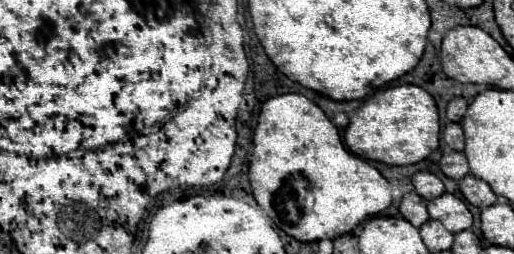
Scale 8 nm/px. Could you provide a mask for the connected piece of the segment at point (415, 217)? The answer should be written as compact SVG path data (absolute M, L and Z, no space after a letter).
M409 193L403 197L403 203L399 207L403 219L407 219L413 227L421 227L425 221L429 221L429 211L427 211L427 205L423 199L419 199L419 195L415 193Z

